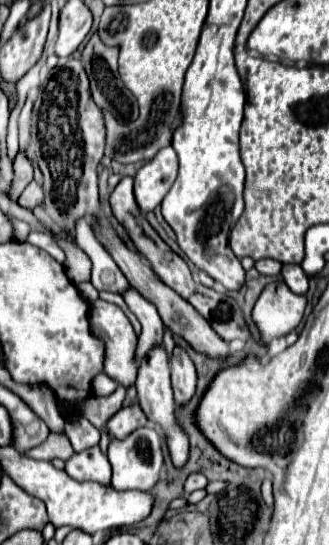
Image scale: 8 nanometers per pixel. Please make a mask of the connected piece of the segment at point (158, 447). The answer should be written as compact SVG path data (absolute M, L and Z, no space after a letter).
M154 427L136 429L122 441L116 441L116 439L110 441L108 461L112 465L112 487L116 491L126 491L126 489L150 491L158 483L158 475L160 475L160 469L164 463L162 439Z

